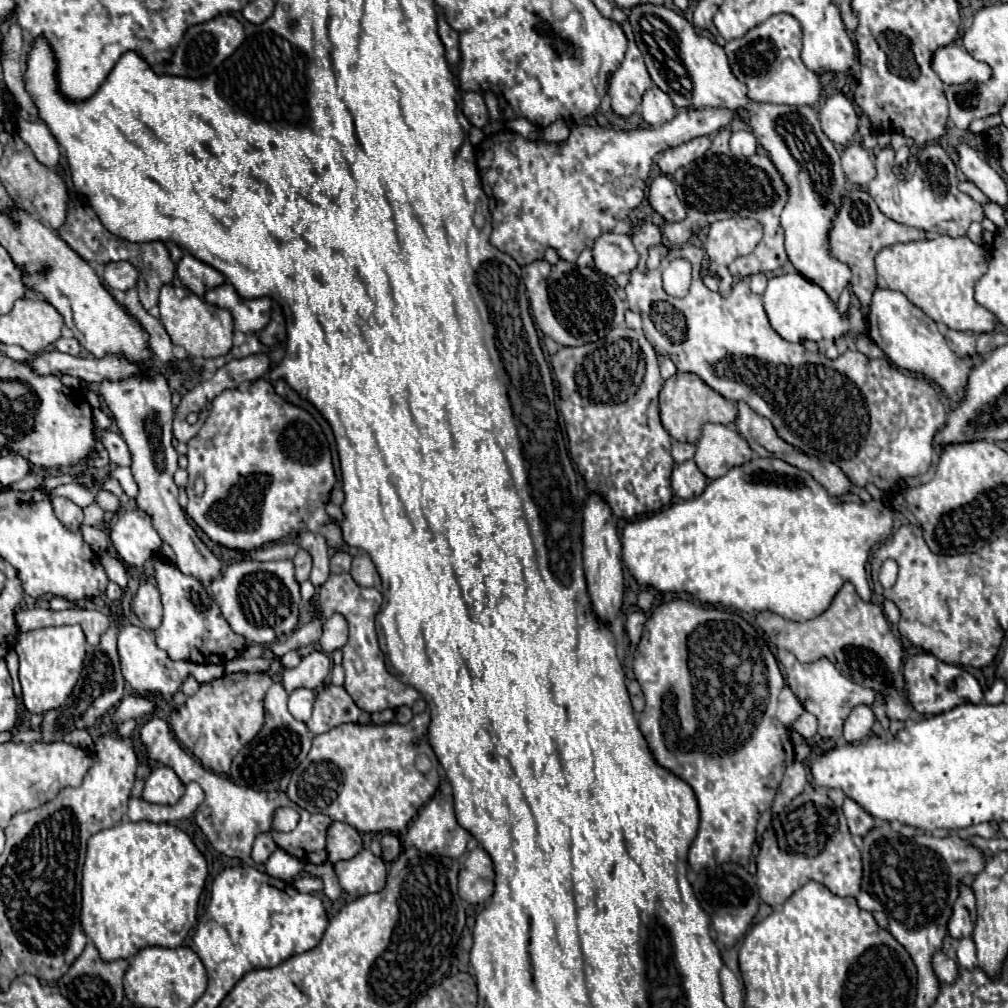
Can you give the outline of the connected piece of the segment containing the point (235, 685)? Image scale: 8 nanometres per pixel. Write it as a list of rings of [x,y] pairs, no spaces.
[[[266,672],[224,674],[222,678],[202,684],[186,704],[172,712],[172,730],[176,740],[184,744],[202,762],[202,766],[218,774],[228,774],[238,750],[242,750],[242,746],[262,730],[262,722],[266,720],[264,698],[272,684],[274,680]]]

